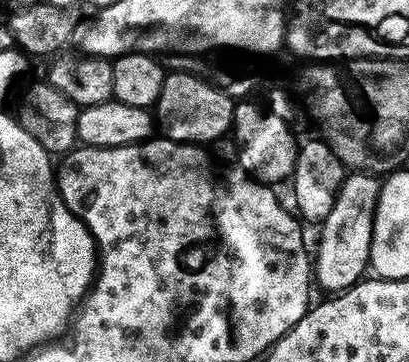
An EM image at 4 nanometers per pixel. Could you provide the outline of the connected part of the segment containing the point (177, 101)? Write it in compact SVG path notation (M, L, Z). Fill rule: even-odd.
M173 73L166 78L157 102L157 123L162 134L174 143L209 145L232 130L236 106L236 100L212 83L198 79L196 75Z

